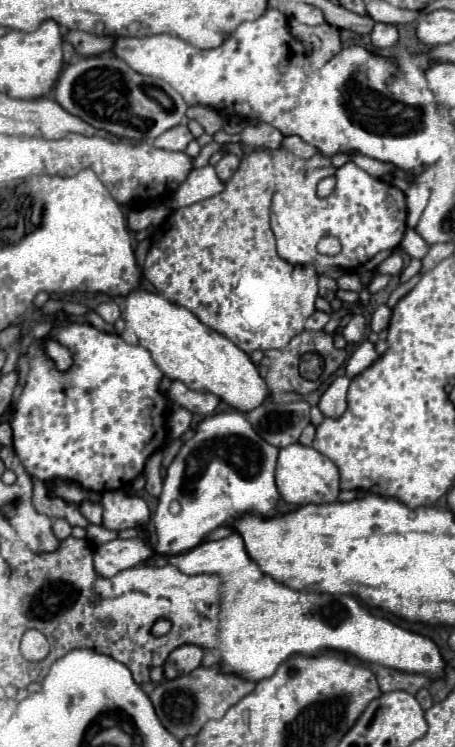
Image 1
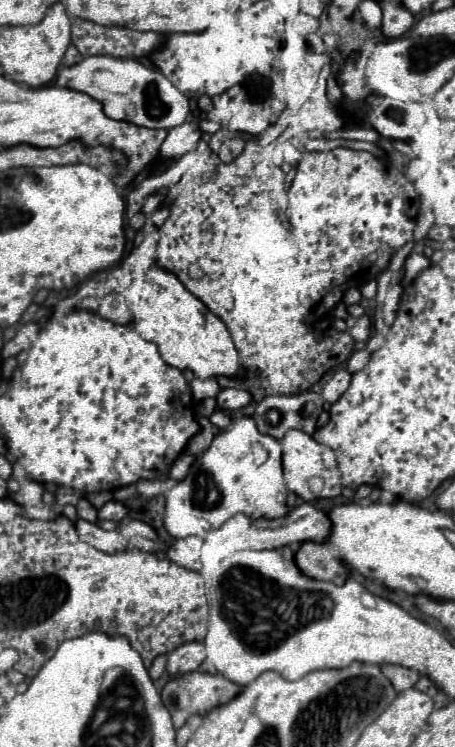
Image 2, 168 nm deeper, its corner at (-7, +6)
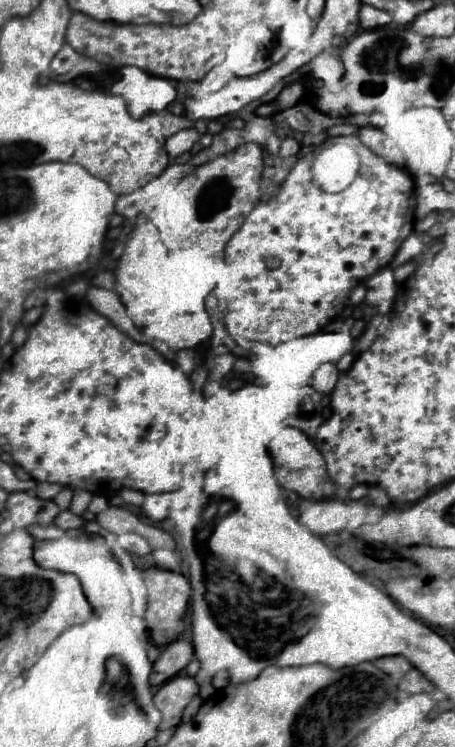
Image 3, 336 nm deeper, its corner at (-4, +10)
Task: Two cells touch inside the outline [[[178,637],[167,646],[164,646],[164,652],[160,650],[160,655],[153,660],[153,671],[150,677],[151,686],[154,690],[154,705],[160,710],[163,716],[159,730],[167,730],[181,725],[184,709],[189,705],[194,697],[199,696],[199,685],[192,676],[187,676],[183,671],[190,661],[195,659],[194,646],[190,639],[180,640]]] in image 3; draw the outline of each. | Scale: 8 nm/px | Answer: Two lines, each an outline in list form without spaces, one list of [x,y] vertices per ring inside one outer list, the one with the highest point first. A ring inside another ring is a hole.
[[[178,637],[167,646],[164,652],[160,650],[160,655],[153,660],[153,671],[150,677],[151,686],[156,689],[164,682],[174,678],[178,673],[183,673],[190,661],[195,659],[194,646],[190,639],[180,640]]]
[[[178,673],[154,690],[154,705],[163,716],[159,730],[181,725],[184,709],[194,697],[199,696],[199,685],[192,676]]]

